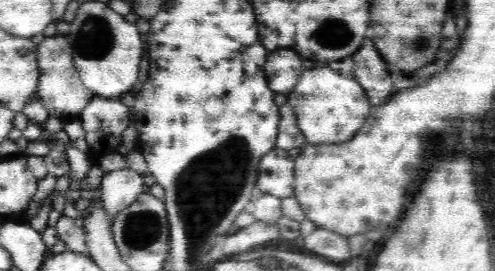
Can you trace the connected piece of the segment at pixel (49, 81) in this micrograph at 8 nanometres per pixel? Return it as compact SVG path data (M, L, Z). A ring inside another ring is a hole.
M60 34L45 37L43 42L37 45L37 66L39 76L36 96L49 111L50 116L65 121L79 119L85 106L91 102L91 98L96 94L81 82L67 37Z

